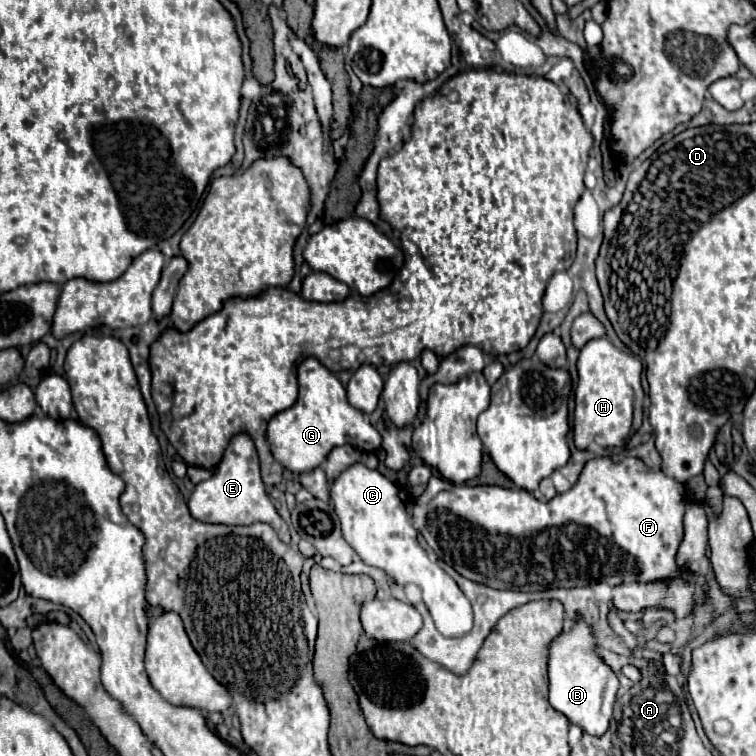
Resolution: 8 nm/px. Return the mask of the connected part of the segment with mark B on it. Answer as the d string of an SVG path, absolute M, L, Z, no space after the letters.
M581 618L577 624L569 626L569 630L565 630L551 642L549 702L557 712L565 714L571 724L577 724L581 730L593 736L601 736L609 728L617 688L619 688L617 676L595 654L595 640L591 636L591 628Z

